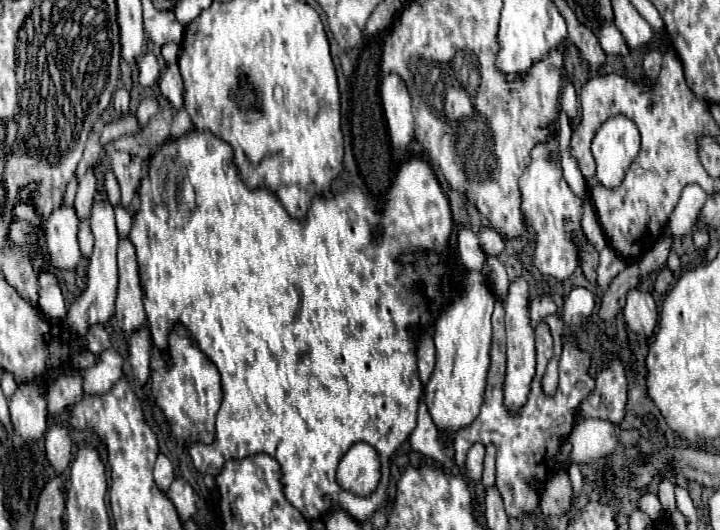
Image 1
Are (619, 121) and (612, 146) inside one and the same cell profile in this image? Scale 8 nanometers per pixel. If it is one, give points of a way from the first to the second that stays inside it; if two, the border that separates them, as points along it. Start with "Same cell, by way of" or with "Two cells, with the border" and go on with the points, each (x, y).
Same cell, by way of (615, 133)

